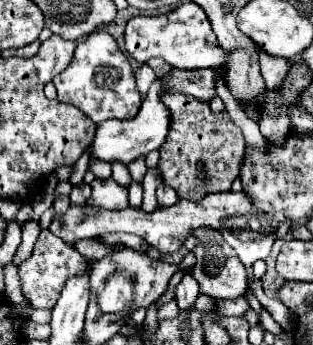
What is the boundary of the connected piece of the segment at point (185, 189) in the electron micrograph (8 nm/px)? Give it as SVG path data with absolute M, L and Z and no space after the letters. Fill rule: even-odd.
M163 91L161 99L171 111L169 135L159 149L161 151L159 169L161 169L163 181L175 187L183 195L183 199L191 199L191 201L199 201L207 193L229 191L231 183L239 175L239 167L245 155L245 139L241 135L241 129L229 119L227 113L213 115L207 103L199 103L191 95ZM197 161L205 163L205 173L209 175L207 185L201 185L197 179L199 177L195 169Z

